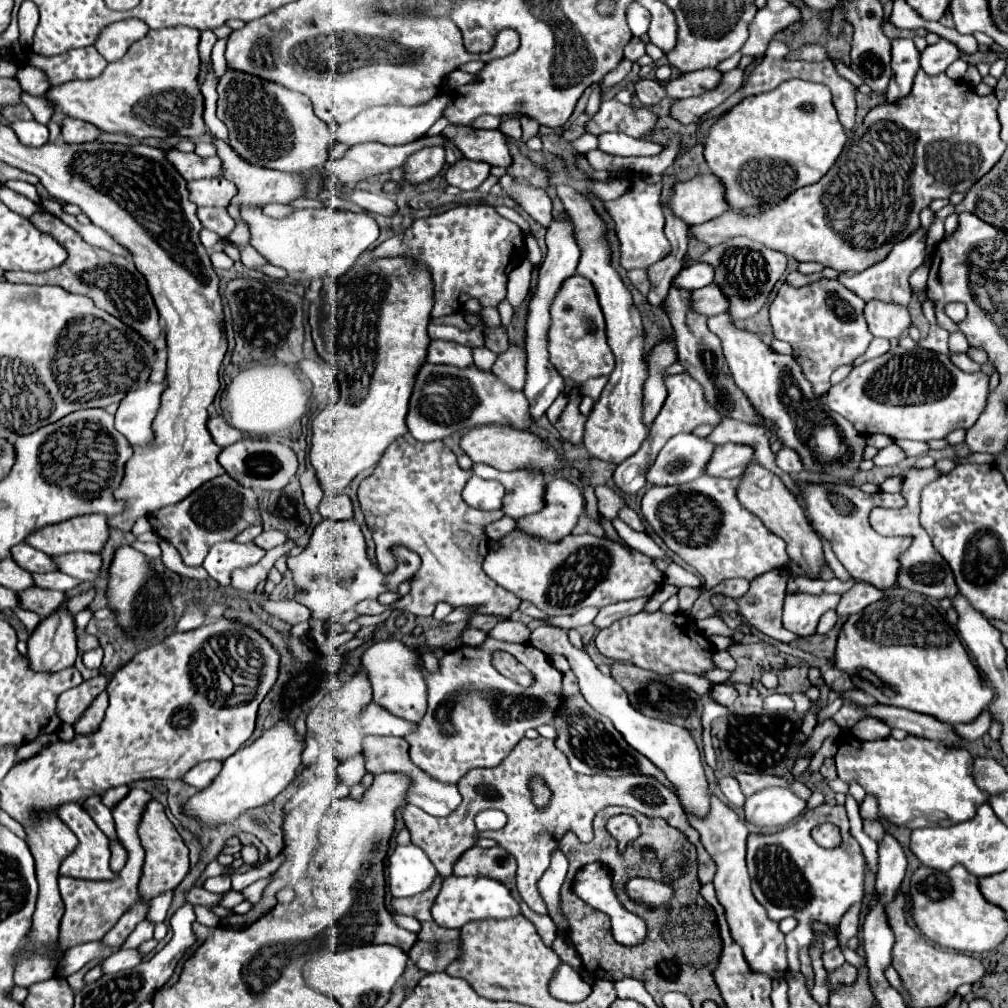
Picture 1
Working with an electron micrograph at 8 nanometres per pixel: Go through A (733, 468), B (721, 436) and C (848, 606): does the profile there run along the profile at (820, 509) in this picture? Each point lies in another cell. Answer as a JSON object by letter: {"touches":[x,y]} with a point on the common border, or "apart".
{"A":"apart","B":{"touches":[797,488]},"C":{"touches":[869,583]}}

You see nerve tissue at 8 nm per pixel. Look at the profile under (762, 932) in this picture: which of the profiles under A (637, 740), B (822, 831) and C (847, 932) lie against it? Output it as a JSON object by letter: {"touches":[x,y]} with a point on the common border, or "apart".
{"A":{"touches":[708,808]},"B":"apart","C":"apart"}

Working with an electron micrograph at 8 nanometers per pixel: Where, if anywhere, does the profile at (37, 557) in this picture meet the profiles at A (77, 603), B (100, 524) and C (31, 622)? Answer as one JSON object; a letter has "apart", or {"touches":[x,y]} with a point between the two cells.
{"A":"apart","B":{"touches":[39,549]},"C":"apart"}

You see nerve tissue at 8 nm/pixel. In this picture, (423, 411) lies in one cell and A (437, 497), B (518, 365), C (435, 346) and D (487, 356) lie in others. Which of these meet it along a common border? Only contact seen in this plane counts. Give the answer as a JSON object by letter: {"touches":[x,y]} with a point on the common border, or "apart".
{"A":{"touches":[422,441]},"B":{"touches":[504,382]},"C":{"touches":[449,364]},"D":{"touches":[481,369]}}

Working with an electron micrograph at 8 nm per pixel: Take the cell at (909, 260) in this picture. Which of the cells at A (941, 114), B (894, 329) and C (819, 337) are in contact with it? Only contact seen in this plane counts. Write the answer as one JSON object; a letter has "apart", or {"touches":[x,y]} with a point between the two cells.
{"A":{"touches":[885,257]},"B":{"touches":[887,300]},"C":{"touches":[850,290]}}

